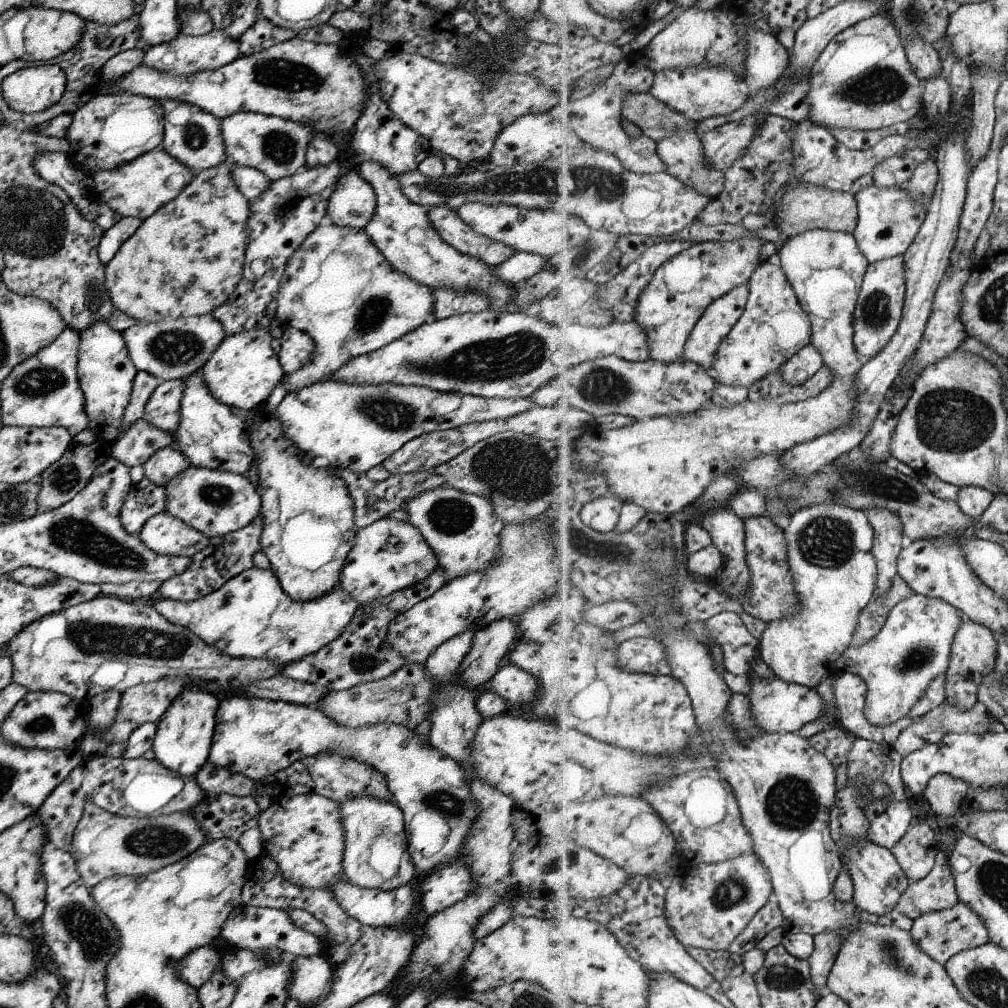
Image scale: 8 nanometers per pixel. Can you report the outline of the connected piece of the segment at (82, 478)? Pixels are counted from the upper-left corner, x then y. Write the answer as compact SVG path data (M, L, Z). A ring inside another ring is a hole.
M95 440L91 444L77 444L72 442L71 446L63 452L63 455L46 470L41 472L37 477L39 482L39 492L35 498L35 506L37 510L50 511L66 504L75 494L78 494L91 478L93 470L99 464L103 464L107 458L110 458L111 443L108 440Z

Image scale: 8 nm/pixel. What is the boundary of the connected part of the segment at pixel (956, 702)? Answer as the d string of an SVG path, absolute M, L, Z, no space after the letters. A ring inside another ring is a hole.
M965 617L961 628L955 634L949 670L947 670L946 700L960 710L971 710L980 701L978 698L979 686L983 680L995 669L998 662L998 640L987 626L974 622Z

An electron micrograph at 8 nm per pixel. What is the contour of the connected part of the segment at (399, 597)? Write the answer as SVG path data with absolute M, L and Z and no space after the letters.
M435 566L435 570L427 578L423 578L421 582L417 582L414 586L403 588L403 590L395 590L395 592L391 592L383 598L377 598L372 602L363 602L363 605L358 605L355 608L355 612L345 626L345 630L335 640L329 642L323 648L319 648L313 655L305 656L300 660L281 666L279 674L285 676L285 678L291 678L291 680L297 680L297 682L313 684L315 690L325 691L347 690L351 686L374 682L385 678L389 674L394 674L397 668L405 665L405 662L385 642L387 624L390 624L391 620L397 617L397 614L406 612L413 604L431 596L446 581L443 568Z

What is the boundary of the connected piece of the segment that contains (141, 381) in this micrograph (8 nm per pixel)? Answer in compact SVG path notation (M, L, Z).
M143 371L136 372L134 380L132 381L131 395L127 407L121 416L119 430L117 430L117 439L121 438L121 434L123 434L129 426L133 426L135 420L139 420L139 418L143 416L143 406L145 406L147 400L149 400L151 392L153 392L161 382L159 378L154 378Z

